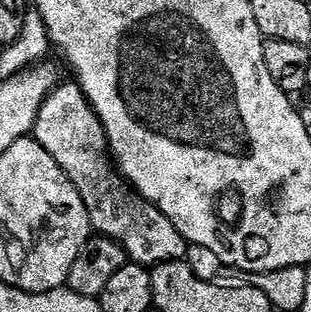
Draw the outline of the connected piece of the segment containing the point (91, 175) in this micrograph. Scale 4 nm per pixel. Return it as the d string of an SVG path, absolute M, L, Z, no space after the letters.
M74 80L66 82L56 86L55 91L45 100L45 104L41 104L41 112L37 112L33 137L36 142L41 144L41 148L45 148L45 152L49 152L49 156L53 156L53 160L57 160L61 172L65 172L65 176L69 176L73 188L77 188L77 192L81 192L85 212L89 212L92 231L96 235L117 243L127 253L128 259L138 266L150 268L166 262L184 261L187 256L188 242L181 236L181 232L177 232L177 228L173 228L173 220L169 220L169 216L165 216L153 204L149 204L149 200L145 200L119 173L111 157L111 146L107 143L107 133L97 112L89 104L89 100L78 82Z

